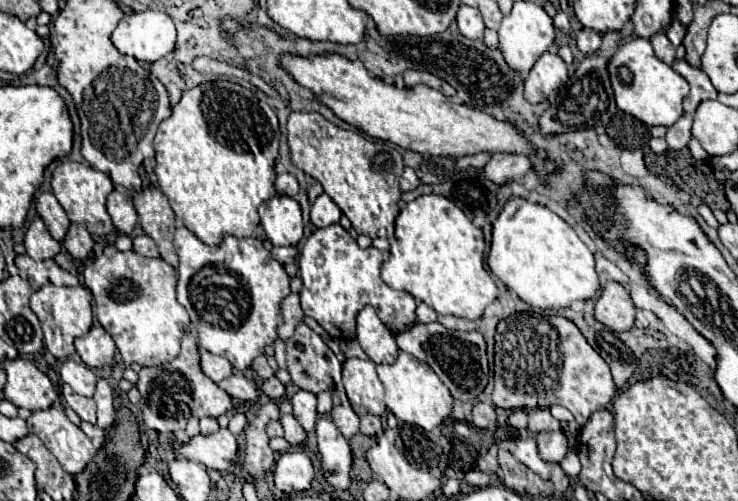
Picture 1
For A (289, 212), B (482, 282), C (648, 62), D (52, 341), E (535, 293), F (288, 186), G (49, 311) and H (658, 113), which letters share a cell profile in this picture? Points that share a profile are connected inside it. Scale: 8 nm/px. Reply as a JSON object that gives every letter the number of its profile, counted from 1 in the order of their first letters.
{"A":1,"B":2,"C":3,"D":4,"E":5,"F":6,"G":4,"H":3}

